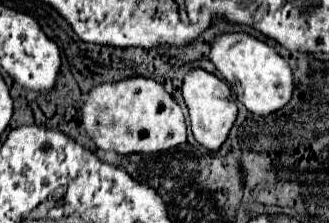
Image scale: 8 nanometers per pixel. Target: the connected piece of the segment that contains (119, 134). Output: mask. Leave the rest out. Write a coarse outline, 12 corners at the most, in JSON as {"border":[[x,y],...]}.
{"border":[[152,78],[84,100],[100,150],[152,154],[186,142],[180,106]]}

